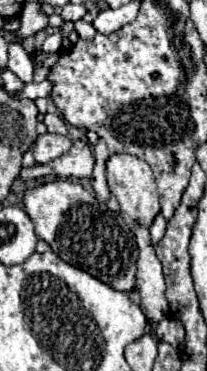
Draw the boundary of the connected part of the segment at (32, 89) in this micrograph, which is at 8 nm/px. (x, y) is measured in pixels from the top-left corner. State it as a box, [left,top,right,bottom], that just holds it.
[17,81,53,99]

